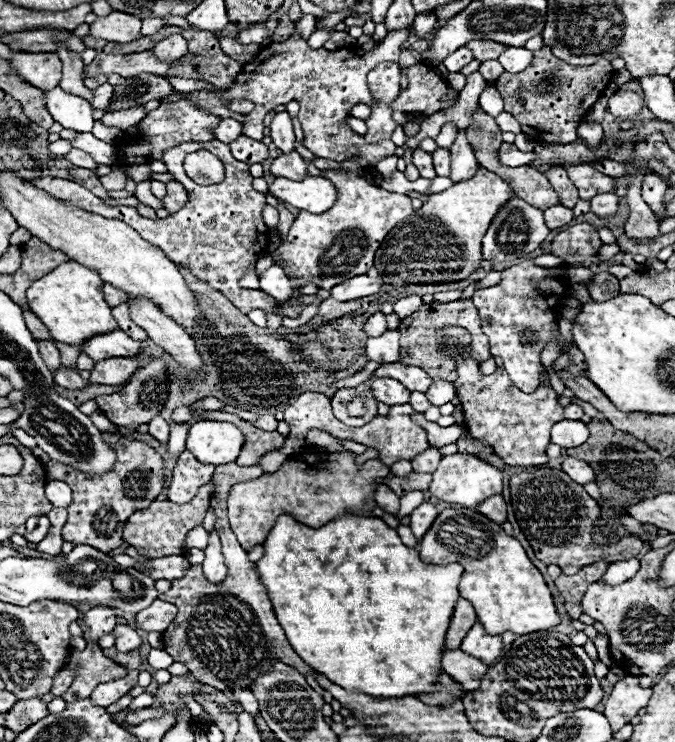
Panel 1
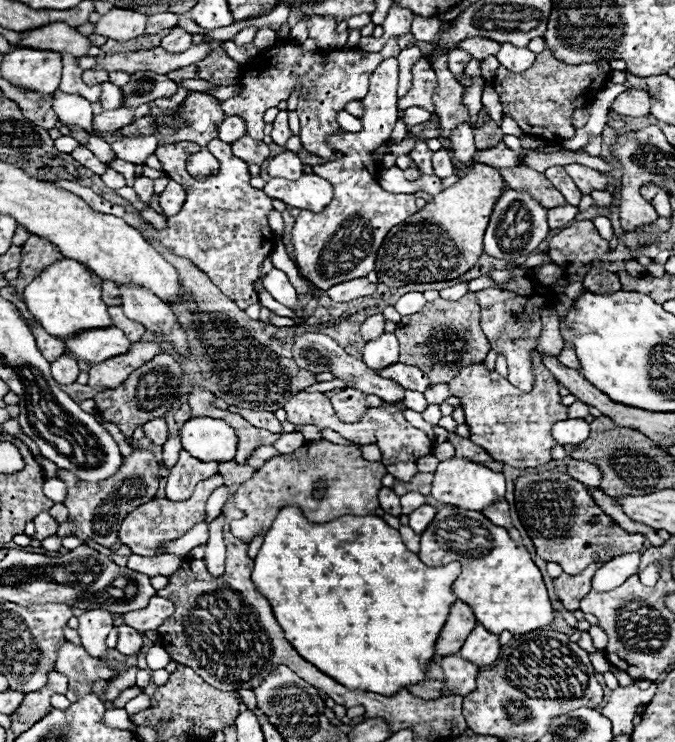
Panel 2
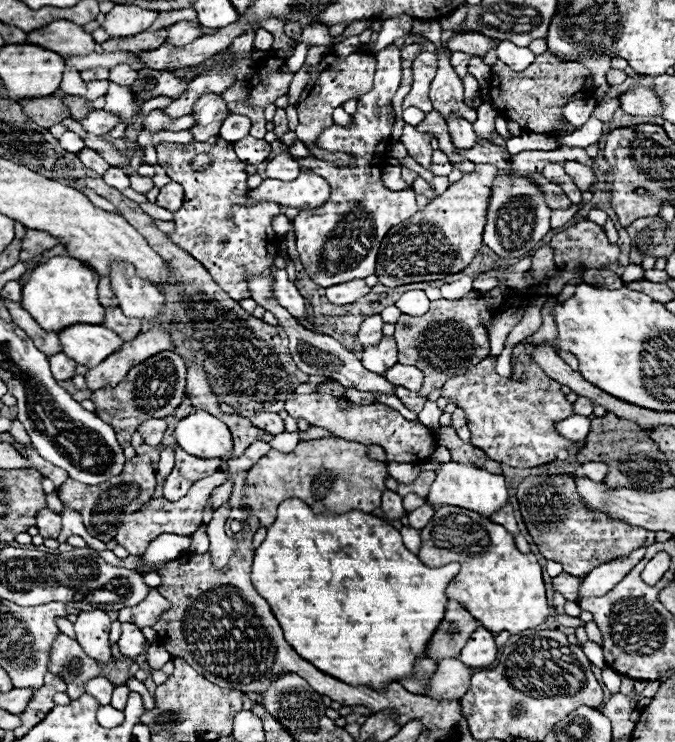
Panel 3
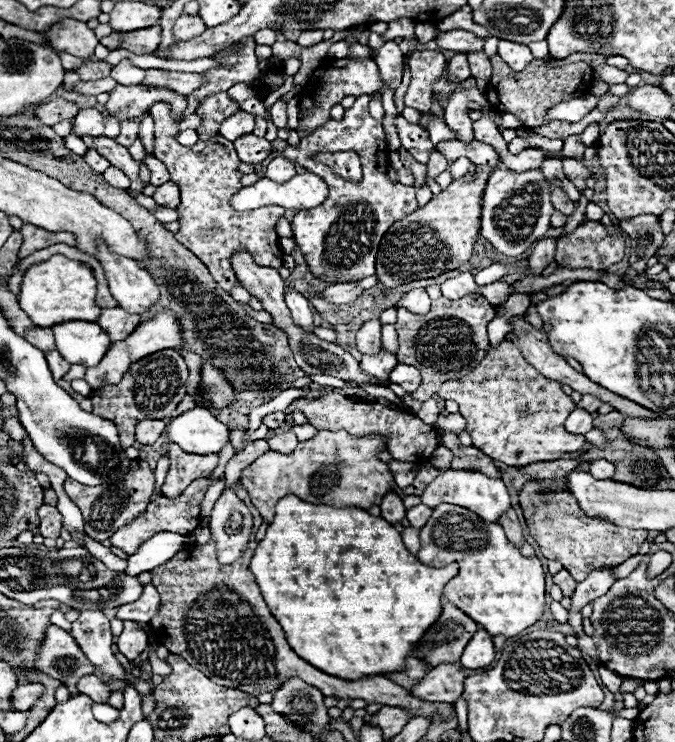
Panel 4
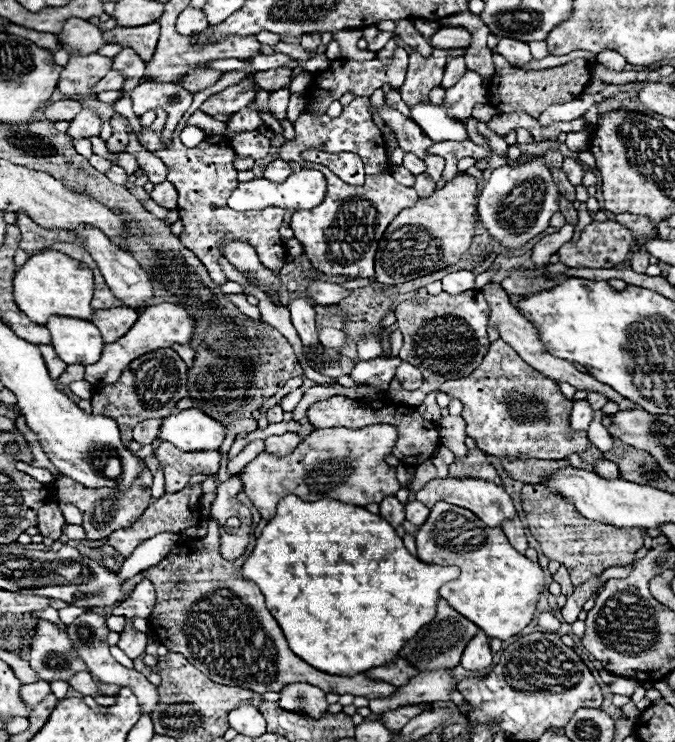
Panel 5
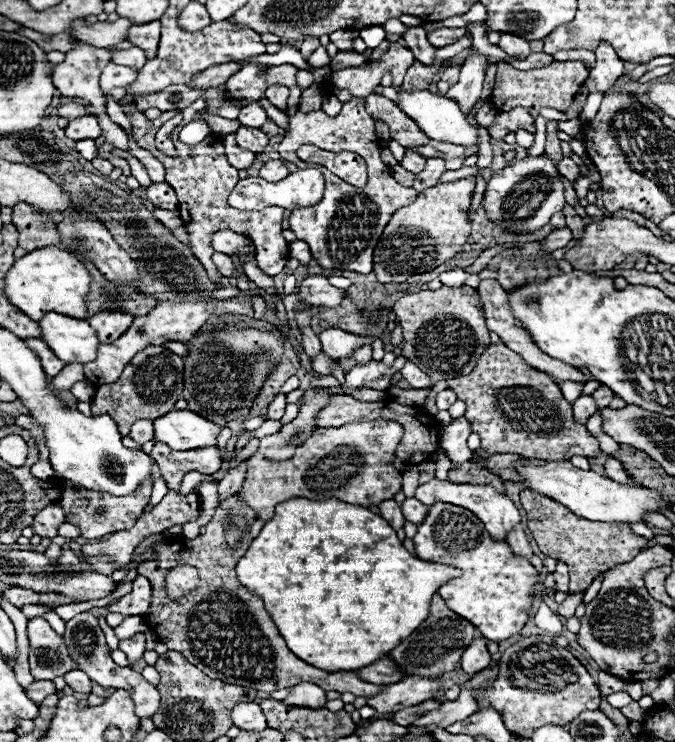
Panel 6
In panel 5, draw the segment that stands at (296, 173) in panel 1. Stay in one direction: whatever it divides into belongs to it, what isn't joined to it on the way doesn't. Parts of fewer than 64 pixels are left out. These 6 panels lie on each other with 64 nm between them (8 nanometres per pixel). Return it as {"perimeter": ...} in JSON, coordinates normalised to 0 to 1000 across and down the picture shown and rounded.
{"perimeter":[[[406,216],[391,226],[391,240],[400,245],[421,245],[421,240],[427,240],[430,235],[433,235],[433,226],[421,216]]]}

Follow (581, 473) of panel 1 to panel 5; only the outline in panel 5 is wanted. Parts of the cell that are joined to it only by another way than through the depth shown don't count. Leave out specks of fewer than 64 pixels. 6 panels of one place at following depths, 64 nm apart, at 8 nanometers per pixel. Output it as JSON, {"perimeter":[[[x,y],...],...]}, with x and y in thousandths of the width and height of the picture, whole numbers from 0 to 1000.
{"perimeter":[[[886,620],[886,623],[880,625],[880,636],[883,636],[886,642],[892,642],[892,644],[919,644],[916,628],[913,628],[910,623],[904,623],[904,620]]]}

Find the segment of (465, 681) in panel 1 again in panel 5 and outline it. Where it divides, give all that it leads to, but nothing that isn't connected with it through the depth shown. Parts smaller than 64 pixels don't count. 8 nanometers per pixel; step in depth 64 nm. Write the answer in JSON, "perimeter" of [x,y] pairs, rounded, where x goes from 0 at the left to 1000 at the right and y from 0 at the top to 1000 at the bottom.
{"perimeter":[[[643,903],[625,906],[601,925],[593,925],[581,941],[548,943],[545,954],[554,962],[566,962],[572,957],[584,957],[601,949],[625,949],[625,946],[664,946],[667,933],[676,930],[676,919],[670,914],[670,903]]]}

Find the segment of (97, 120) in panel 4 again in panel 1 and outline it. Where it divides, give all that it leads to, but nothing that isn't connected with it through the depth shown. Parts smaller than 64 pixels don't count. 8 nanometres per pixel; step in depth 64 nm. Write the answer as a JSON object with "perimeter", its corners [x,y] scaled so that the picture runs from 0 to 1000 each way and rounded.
{"perimeter":[[[210,143],[201,146],[190,146],[190,148],[172,148],[172,151],[157,151],[151,156],[154,170],[169,170],[178,175],[190,175],[196,170],[201,170],[207,162],[213,162],[216,148]]]}

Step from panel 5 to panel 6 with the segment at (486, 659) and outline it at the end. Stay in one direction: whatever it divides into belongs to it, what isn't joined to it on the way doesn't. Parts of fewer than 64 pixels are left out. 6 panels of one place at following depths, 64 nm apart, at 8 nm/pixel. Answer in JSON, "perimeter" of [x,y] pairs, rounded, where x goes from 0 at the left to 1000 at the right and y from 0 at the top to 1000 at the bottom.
{"perimeter":[[[708,857],[708,860],[699,863],[699,868],[684,881],[681,898],[690,908],[705,908],[705,906],[726,898],[726,879],[720,873],[720,860],[717,857]]]}

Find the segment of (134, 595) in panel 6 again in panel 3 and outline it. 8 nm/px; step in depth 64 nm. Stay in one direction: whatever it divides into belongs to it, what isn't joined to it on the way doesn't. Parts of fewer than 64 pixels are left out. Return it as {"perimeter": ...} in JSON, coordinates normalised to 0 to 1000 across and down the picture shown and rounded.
{"perimeter":[[[225,792],[213,811],[207,811],[207,814],[199,817],[199,819],[184,819],[184,822],[178,822],[175,836],[178,836],[178,838],[201,841],[201,844],[210,849],[210,846],[216,846],[216,844],[225,846],[225,844],[237,836],[237,830],[240,830],[243,825],[249,825],[249,822],[252,822],[252,811],[249,811],[243,803],[237,803],[234,795]]]}

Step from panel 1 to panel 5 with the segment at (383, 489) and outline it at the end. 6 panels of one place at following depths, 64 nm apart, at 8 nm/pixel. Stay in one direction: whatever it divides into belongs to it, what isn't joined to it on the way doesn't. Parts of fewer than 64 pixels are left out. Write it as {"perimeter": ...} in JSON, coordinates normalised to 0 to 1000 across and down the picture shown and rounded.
{"perimeter":[[[572,668],[563,677],[563,695],[569,701],[575,701],[581,709],[593,709],[601,698],[599,698],[599,679],[587,674],[587,668]]]}

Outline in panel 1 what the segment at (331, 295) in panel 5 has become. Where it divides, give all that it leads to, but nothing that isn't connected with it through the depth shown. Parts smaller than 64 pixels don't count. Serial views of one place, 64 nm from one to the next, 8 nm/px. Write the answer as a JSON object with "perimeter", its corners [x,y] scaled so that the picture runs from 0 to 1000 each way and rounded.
{"perimeter":[[[533,369],[527,375],[510,377],[504,385],[495,385],[489,394],[492,394],[492,402],[504,407],[516,407],[516,404],[530,404],[563,394],[566,383],[569,383],[566,375],[548,375],[545,369]]]}

